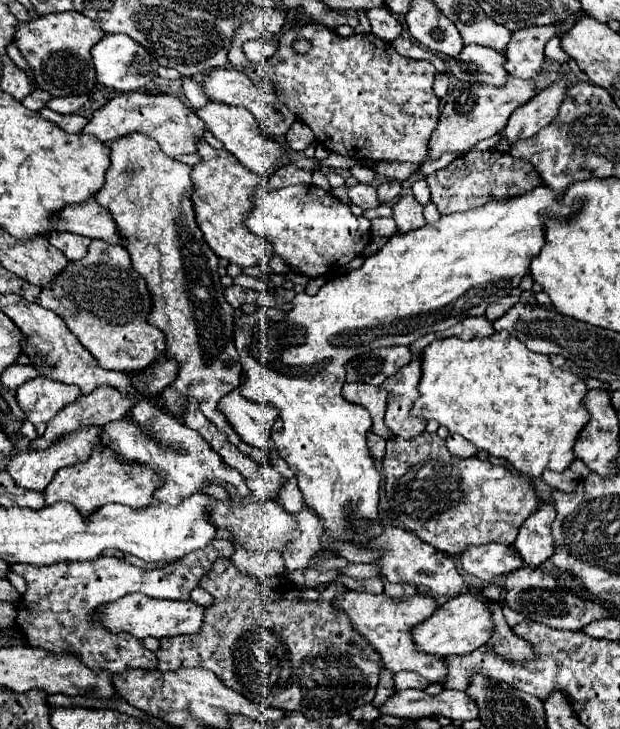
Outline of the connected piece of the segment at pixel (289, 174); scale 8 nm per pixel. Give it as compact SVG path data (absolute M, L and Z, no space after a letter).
M293 163L287 167L281 167L279 171L275 171L275 175L269 177L269 189L281 189L281 187L289 187L289 185L309 185L311 183L311 171L299 169Z

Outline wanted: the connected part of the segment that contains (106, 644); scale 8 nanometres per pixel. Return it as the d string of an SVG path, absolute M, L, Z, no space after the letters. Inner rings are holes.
M223 545L223 549L199 549L195 553L189 553L187 557L175 561L175 565L167 565L161 569L139 569L123 559L117 557L97 557L97 561L59 561L55 565L13 565L13 571L17 571L25 583L27 583L27 591L21 597L19 605L17 605L17 625L21 627L21 631L27 637L27 643L33 647L43 647L47 651L73 651L81 657L81 661L93 669L93 671L101 671L107 669L111 673L125 673L129 669L143 669L143 671L155 671L157 669L157 657L153 651L145 649L143 643L135 637L131 637L129 633L109 633L107 629L103 629L97 621L93 621L93 613L97 611L97 607L101 607L107 601L115 601L119 597L125 597L129 593L145 593L149 597L157 597L157 599L189 599L189 593L197 587L201 575L205 575L205 571L209 571L209 567L213 565L213 561L217 557L231 557L233 555L233 545Z

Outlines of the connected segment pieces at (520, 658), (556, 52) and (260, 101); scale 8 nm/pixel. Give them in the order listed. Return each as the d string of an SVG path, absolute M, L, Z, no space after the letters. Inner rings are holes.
M491 605L491 611L493 611L493 621L495 621L495 633L487 645L495 647L495 651L501 657L505 657L507 661L525 663L525 661L533 659L535 653L533 653L531 645L527 645L527 641L515 637L511 627L505 623L503 613L501 613L501 605Z
M551 39L551 41L547 43L545 55L547 55L549 59L553 59L553 61L559 61L559 63L567 63L567 61L569 61L569 57L563 53L563 47L559 45L559 39Z
M215 69L215 71L211 71L203 81L203 89L211 101L225 101L229 105L241 105L247 111L251 111L265 135L273 135L273 137L285 135L289 131L289 127L297 121L295 113L291 113L289 107L283 101L279 101L279 97L273 91L259 89L245 73L241 73L237 69Z

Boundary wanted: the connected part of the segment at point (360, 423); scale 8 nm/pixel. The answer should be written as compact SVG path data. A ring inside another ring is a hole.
M541 183L535 191L523 195L487 201L487 205L465 213L441 215L439 221L427 223L421 229L391 235L381 251L365 259L361 269L327 281L315 297L299 293L289 311L263 309L255 315L239 317L237 329L241 329L241 337L235 347L241 355L245 373L239 391L251 401L273 403L281 411L281 419L273 427L275 447L295 473L305 507L313 509L321 519L325 537L361 547L365 541L373 541L383 533L383 519L379 517L377 505L381 473L377 473L375 459L367 447L371 417L361 405L347 403L341 397L345 363L375 347L407 347L415 339L427 335L427 327L429 333L449 329L459 321L459 305L461 319L477 317L483 315L493 301L517 293L521 279L529 275L531 259L545 245L545 219L541 219L541 211L547 219L571 219L571 215L583 207L583 201L579 201L577 209L565 207L561 205L561 197L561 193L553 195L553 191Z

